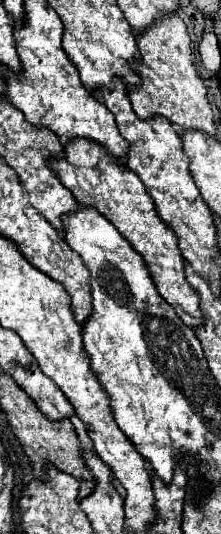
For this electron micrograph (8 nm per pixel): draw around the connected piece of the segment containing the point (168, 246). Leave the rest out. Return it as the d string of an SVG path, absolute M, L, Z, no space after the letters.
M75 139L73 143L65 145L65 163L57 167L57 175L73 193L77 203L97 209L143 257L159 295L175 309L179 319L193 329L201 327L205 323L205 315L199 307L199 293L185 279L185 259L181 255L177 235L167 227L167 223L163 223L163 219L159 219L155 203L145 191L141 179L89 139Z

